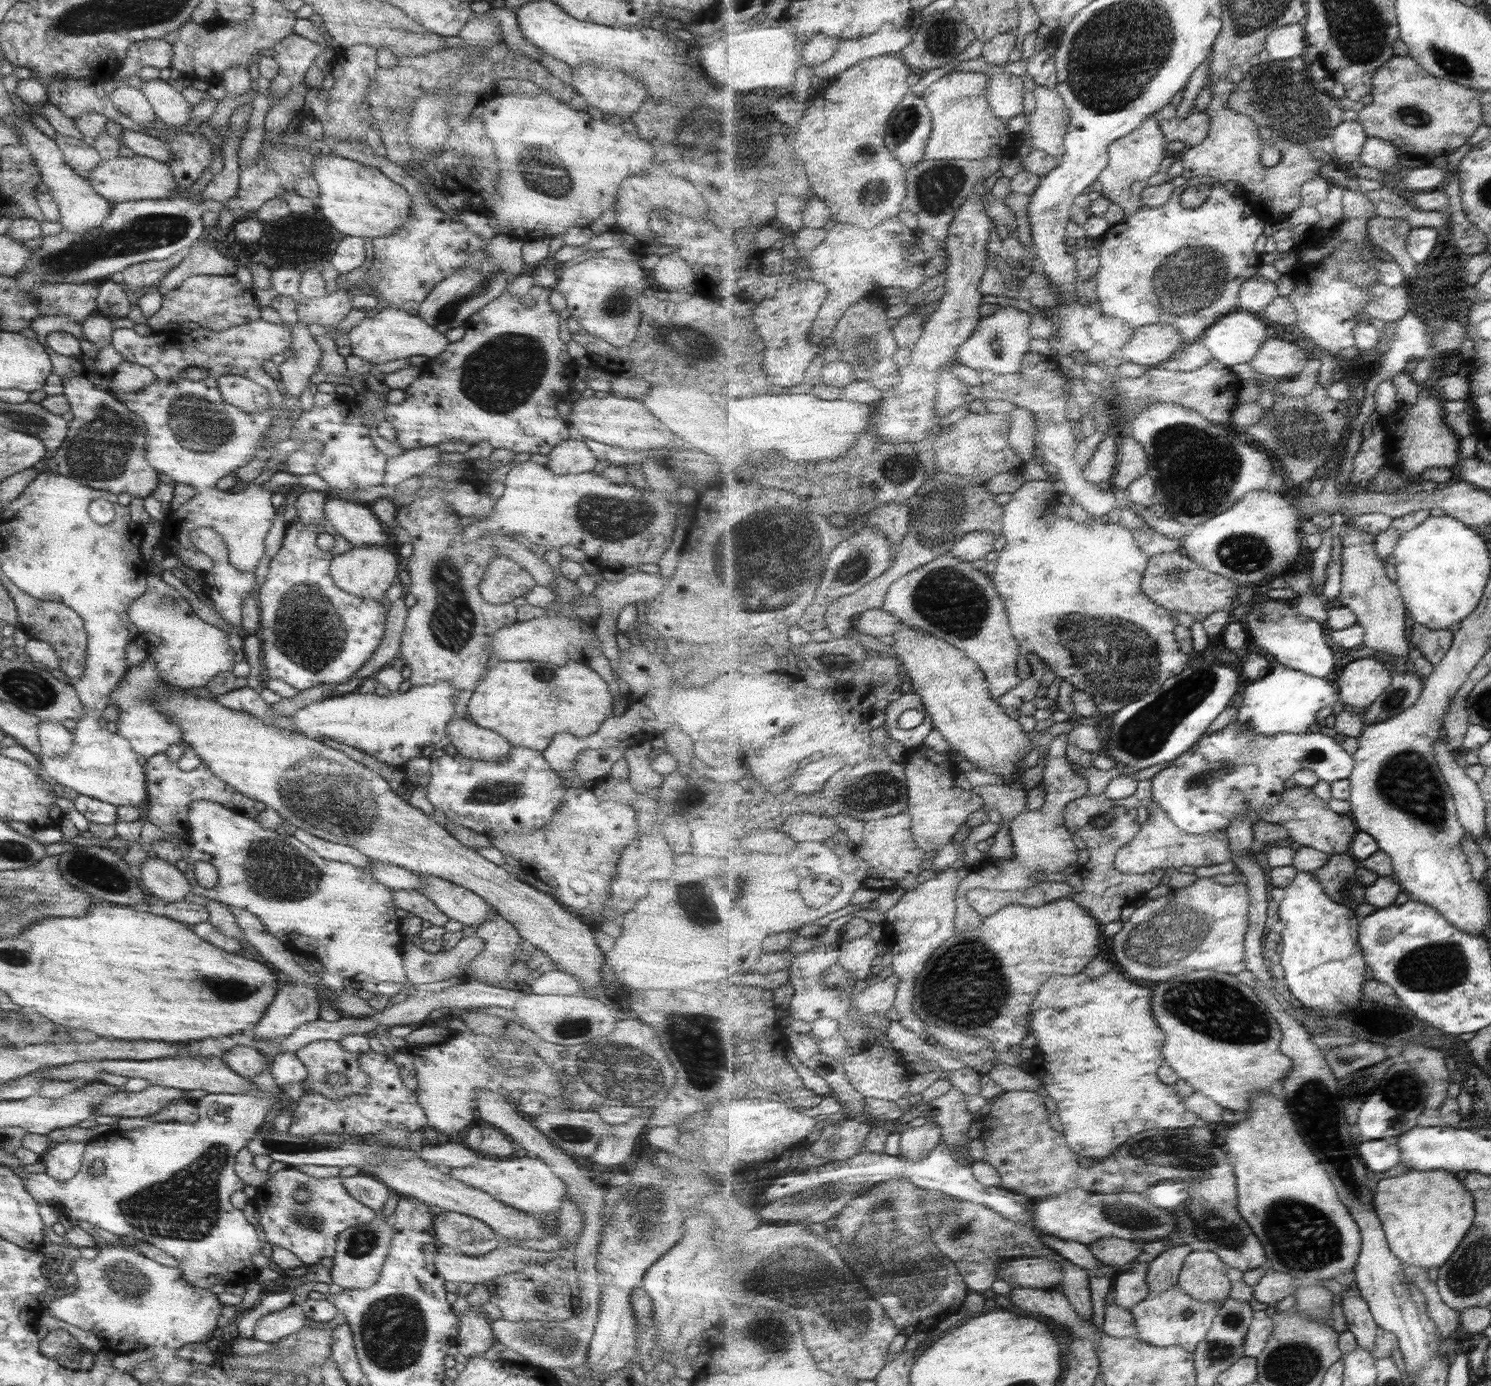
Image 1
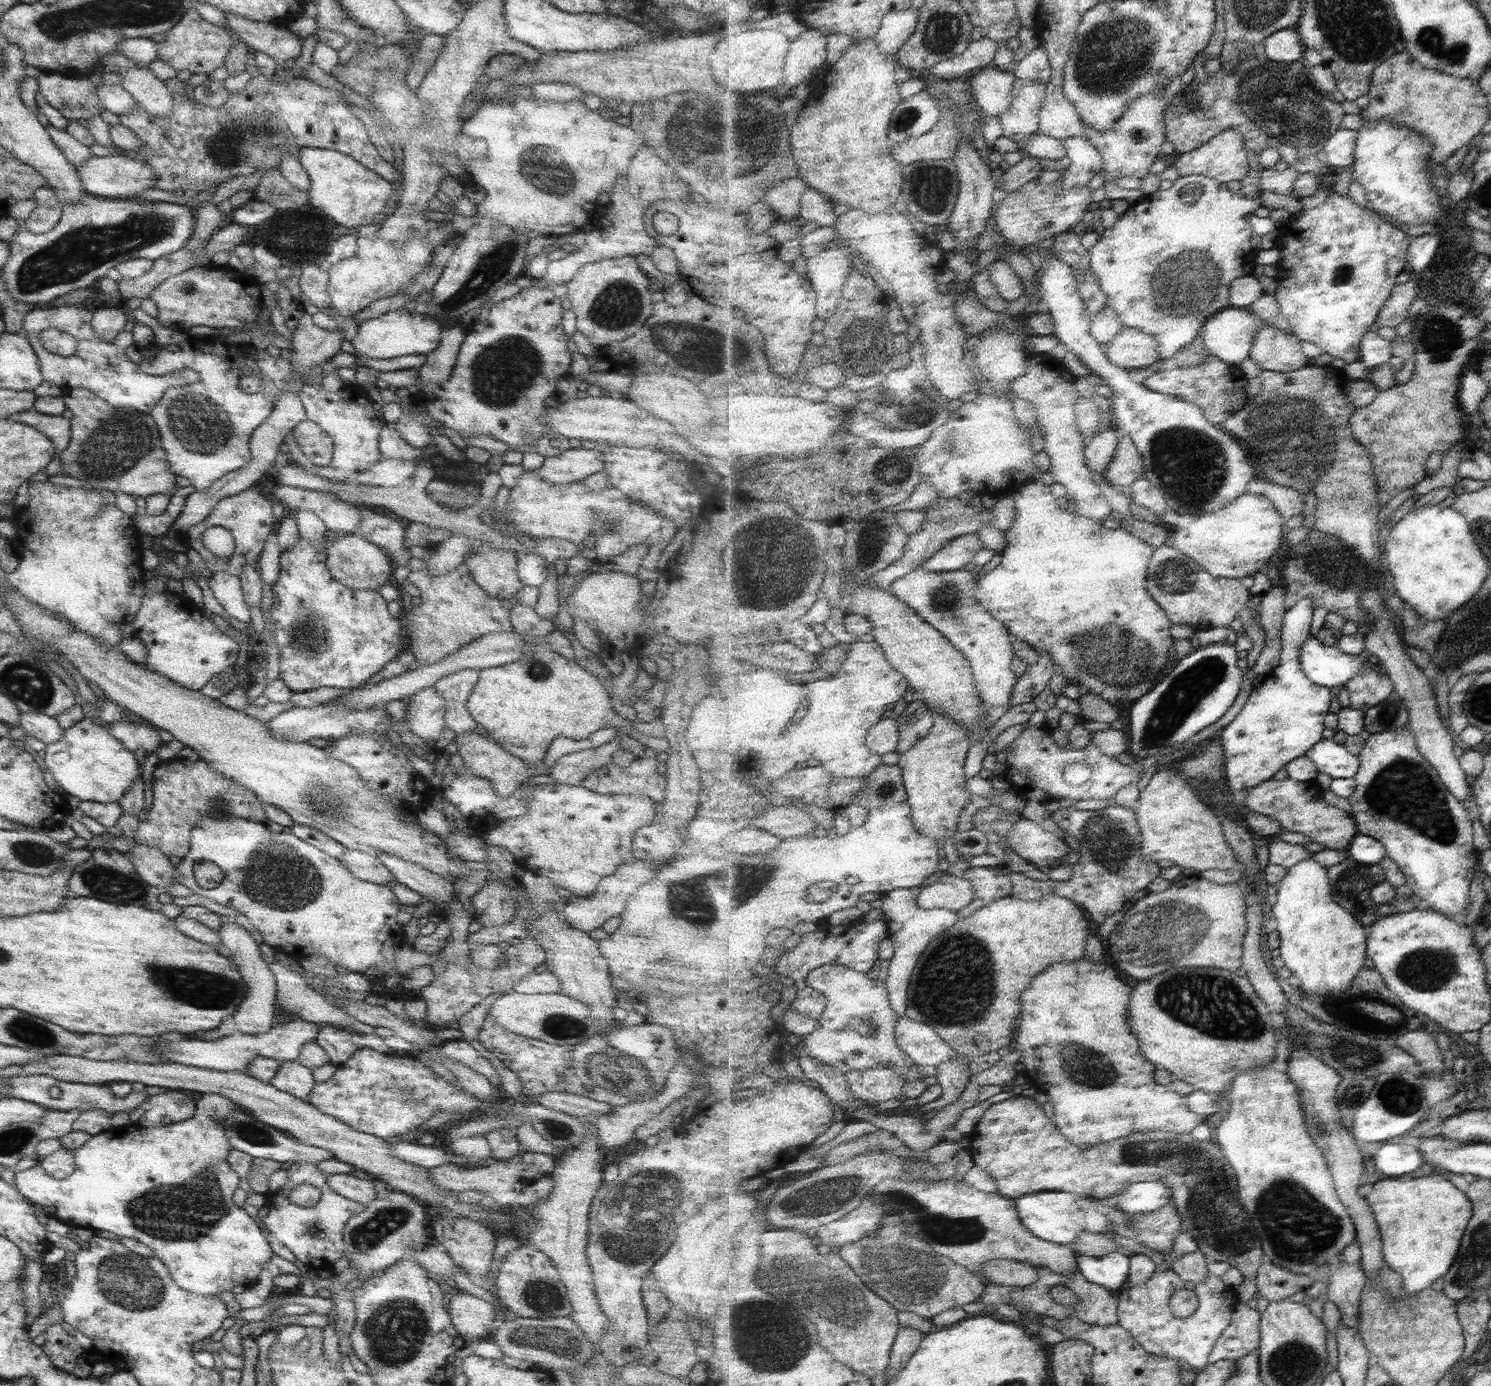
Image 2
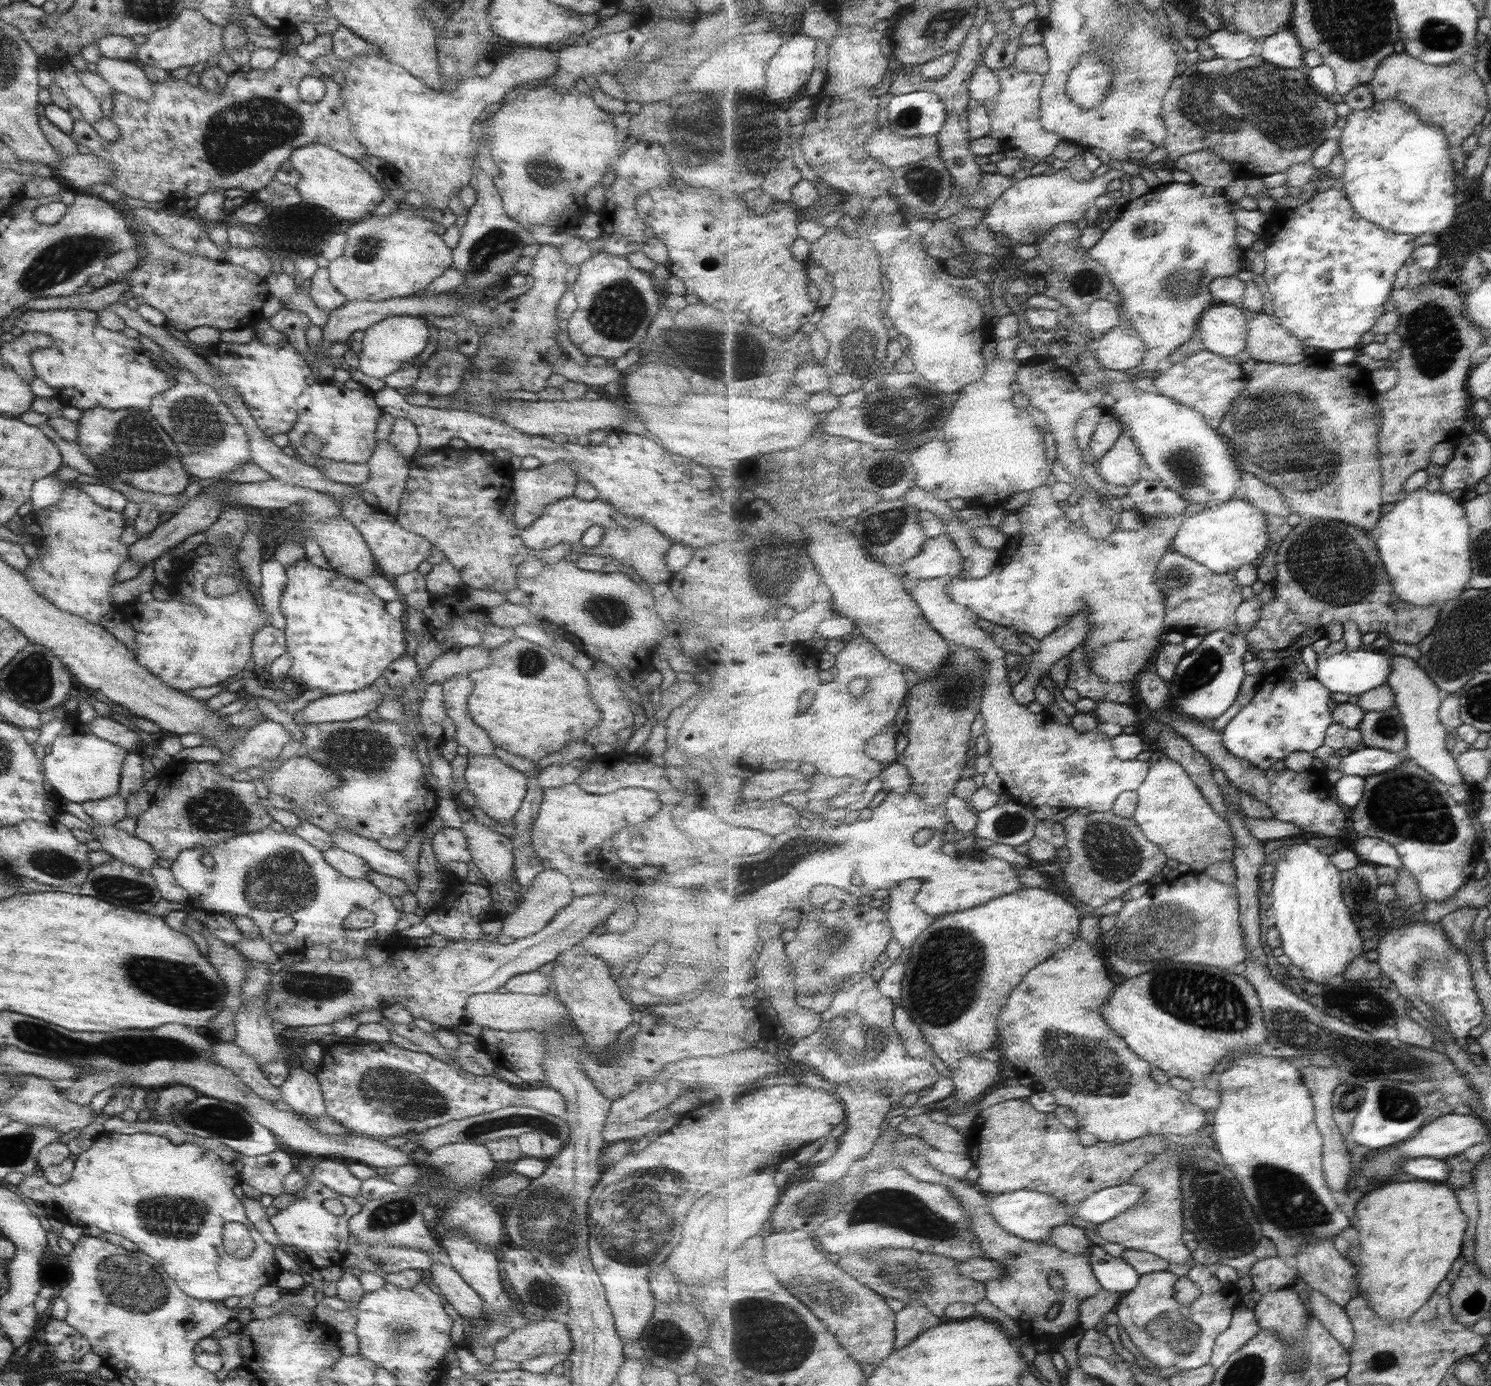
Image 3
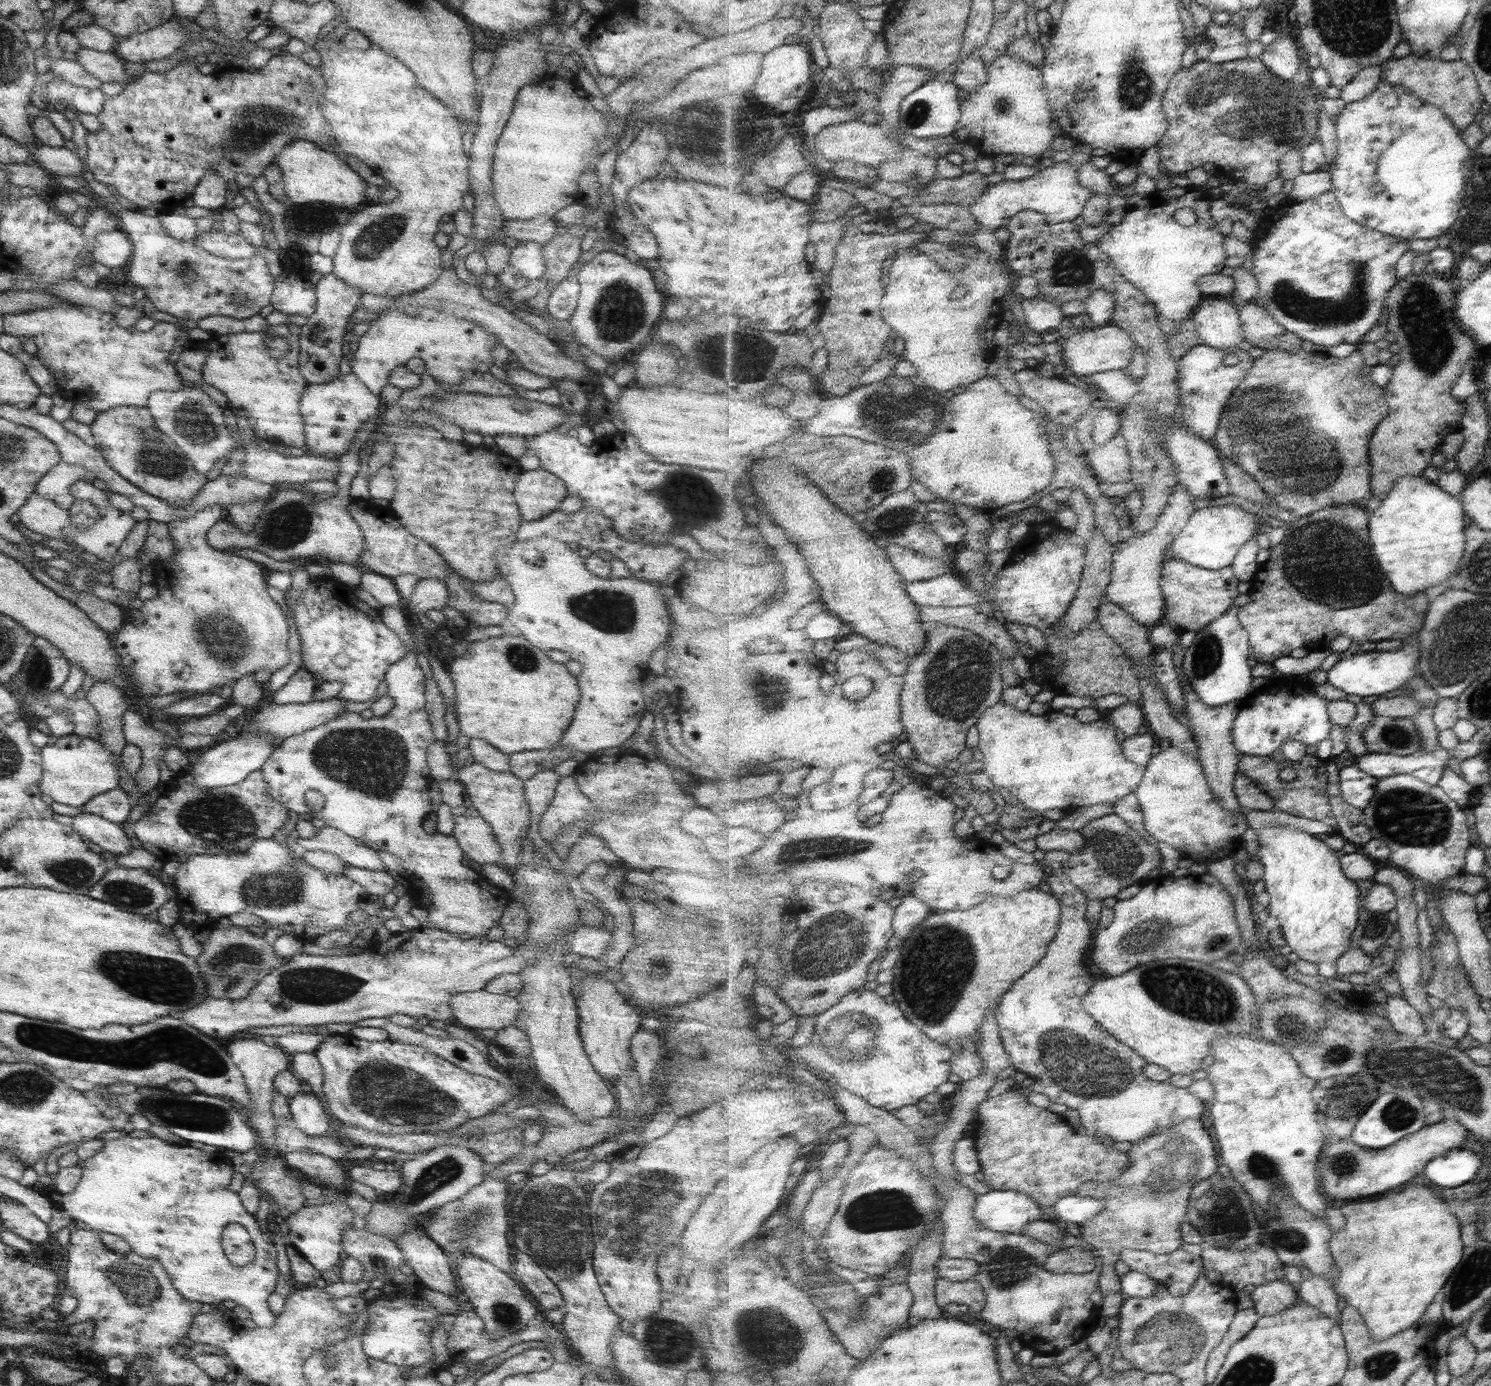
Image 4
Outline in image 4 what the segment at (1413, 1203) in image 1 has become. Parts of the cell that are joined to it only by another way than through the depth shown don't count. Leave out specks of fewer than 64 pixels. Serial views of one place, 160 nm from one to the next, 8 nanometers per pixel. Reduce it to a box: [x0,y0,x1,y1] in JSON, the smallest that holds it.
[1329,1179,1464,1341]

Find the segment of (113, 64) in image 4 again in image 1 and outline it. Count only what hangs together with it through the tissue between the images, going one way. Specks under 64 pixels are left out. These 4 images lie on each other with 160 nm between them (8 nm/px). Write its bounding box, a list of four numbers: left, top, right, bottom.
[139,80,191,127]

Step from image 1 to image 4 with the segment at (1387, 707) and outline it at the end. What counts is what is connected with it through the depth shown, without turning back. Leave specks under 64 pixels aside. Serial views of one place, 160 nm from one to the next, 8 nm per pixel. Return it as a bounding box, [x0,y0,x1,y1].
[1364,716,1423,756]

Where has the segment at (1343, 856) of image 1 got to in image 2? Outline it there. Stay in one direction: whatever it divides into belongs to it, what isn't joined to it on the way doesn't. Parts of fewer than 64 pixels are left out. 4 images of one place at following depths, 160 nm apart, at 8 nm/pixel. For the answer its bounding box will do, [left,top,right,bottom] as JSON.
[1328,859,1377,923]

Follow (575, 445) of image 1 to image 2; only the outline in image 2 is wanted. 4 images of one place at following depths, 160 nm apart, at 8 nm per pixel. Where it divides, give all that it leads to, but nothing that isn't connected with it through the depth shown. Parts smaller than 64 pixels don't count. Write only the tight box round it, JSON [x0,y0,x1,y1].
[533,448,602,485]

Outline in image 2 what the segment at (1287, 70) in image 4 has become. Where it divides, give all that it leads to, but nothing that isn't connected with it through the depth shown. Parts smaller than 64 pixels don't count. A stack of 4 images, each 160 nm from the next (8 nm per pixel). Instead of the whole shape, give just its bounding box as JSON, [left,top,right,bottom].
[1264,30,1307,62]

